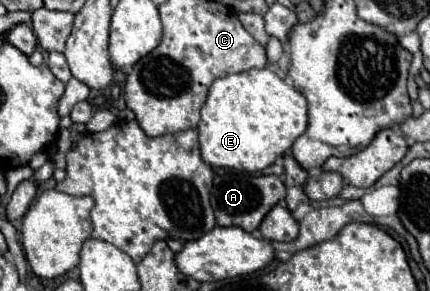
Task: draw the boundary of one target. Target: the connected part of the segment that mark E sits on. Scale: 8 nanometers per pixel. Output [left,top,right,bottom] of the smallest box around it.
[198,67,308,171]

